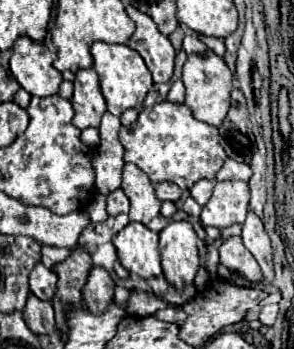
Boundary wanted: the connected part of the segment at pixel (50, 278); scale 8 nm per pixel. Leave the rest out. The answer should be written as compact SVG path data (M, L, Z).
M38 263L32 273L30 273L30 291L44 301L52 301L52 297L56 295L56 283L58 283L58 275L44 267L42 263Z

